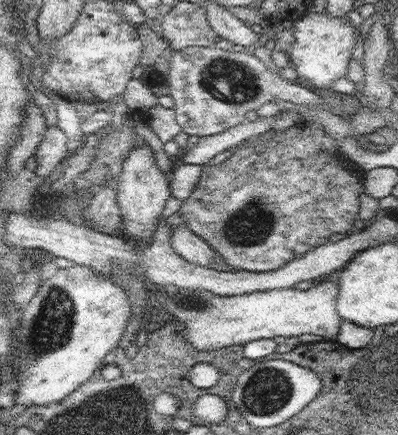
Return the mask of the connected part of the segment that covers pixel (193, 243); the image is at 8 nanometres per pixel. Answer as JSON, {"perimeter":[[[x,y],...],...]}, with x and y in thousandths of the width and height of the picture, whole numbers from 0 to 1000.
{"perimeter":[[[467,524],[435,531],[430,554],[447,584],[492,609],[530,614],[535,595],[548,589],[548,579],[533,566]]]}

